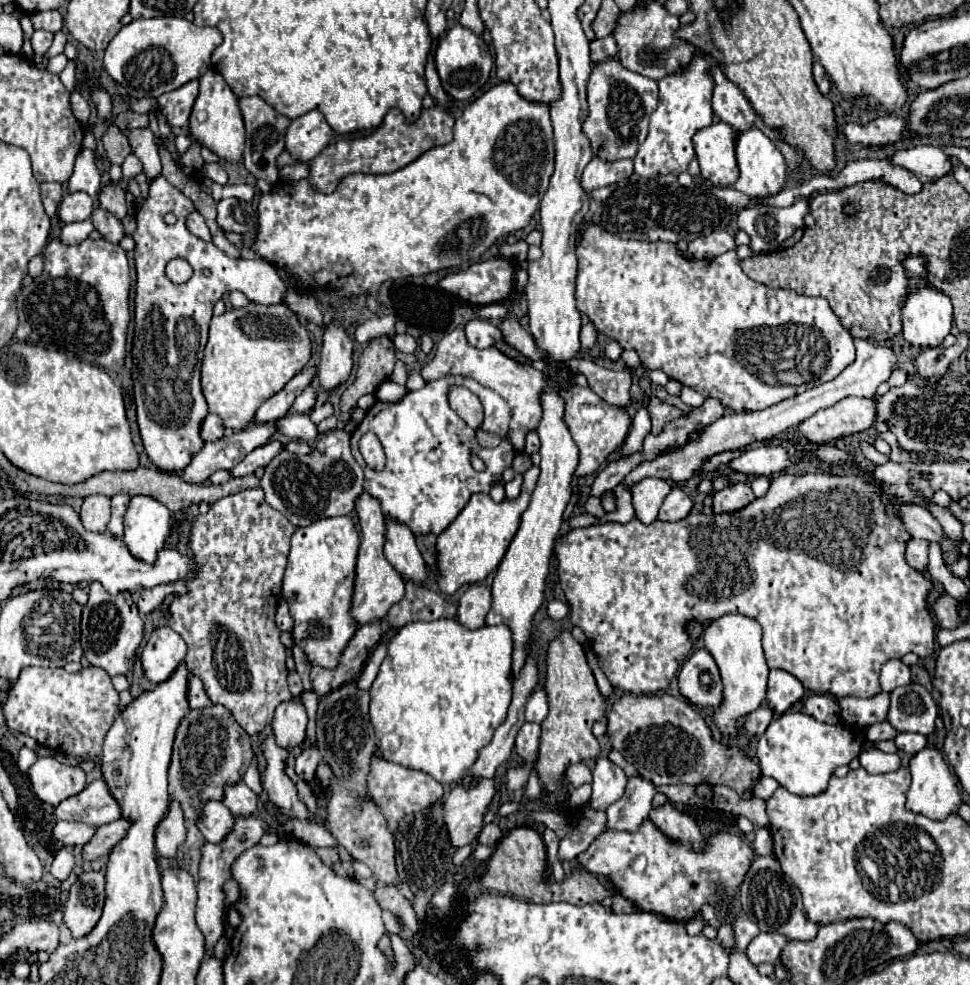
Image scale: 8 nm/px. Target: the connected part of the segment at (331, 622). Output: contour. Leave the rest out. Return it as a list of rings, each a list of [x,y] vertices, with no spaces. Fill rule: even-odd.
[[[350,517],[320,519],[308,527],[296,529],[292,535],[288,567],[282,581],[282,597],[286,599],[290,617],[294,619],[292,635],[306,653],[310,665],[336,669],[342,651],[358,629],[358,623],[350,615],[358,547],[360,535]]]

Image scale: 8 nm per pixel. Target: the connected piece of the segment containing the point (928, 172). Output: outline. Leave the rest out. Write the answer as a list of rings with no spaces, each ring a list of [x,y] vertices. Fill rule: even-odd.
[[[914,145],[910,149],[894,151],[894,155],[888,157],[888,163],[908,169],[922,183],[936,181],[952,169],[950,157],[940,147],[932,145]]]

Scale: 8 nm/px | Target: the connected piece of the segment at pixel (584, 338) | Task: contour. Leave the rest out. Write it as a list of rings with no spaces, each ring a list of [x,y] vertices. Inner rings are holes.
[[[586,323],[586,325],[582,327],[582,331],[580,331],[580,343],[582,343],[582,347],[586,347],[586,349],[594,347],[594,343],[596,343],[596,327],[594,327],[592,323]]]

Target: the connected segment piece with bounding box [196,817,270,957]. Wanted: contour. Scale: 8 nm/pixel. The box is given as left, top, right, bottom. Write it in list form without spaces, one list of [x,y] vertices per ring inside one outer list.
[[[236,817],[236,825],[232,833],[220,843],[212,845],[206,843],[202,849],[202,863],[200,863],[200,881],[198,881],[198,905],[196,905],[196,923],[200,931],[206,937],[206,953],[212,957],[214,955],[214,945],[216,941],[224,935],[224,919],[226,919],[226,893],[222,891],[224,883],[232,877],[232,865],[238,859],[238,855],[250,847],[254,847],[260,837],[266,833],[268,823],[262,821],[260,817]]]

